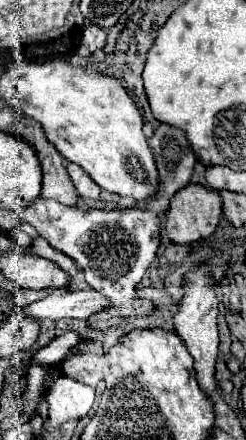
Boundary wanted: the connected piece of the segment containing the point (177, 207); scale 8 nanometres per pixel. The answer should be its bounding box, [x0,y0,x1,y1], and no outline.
[166,184,222,244]

